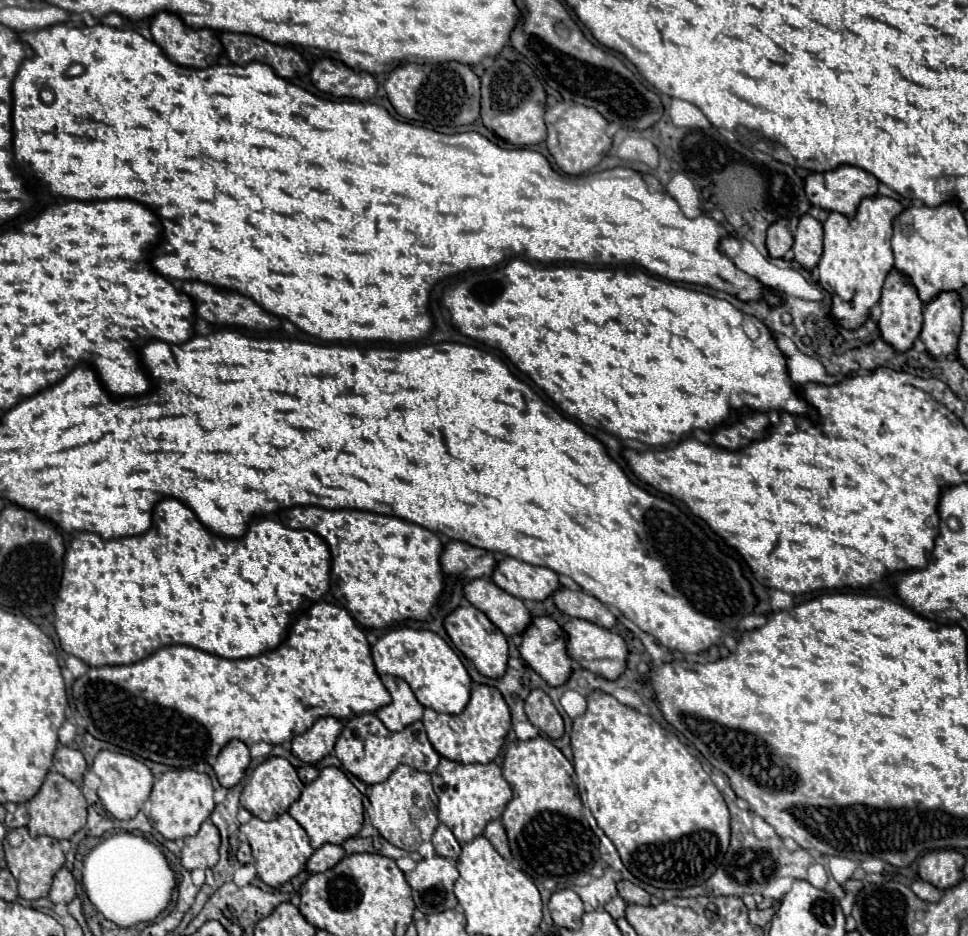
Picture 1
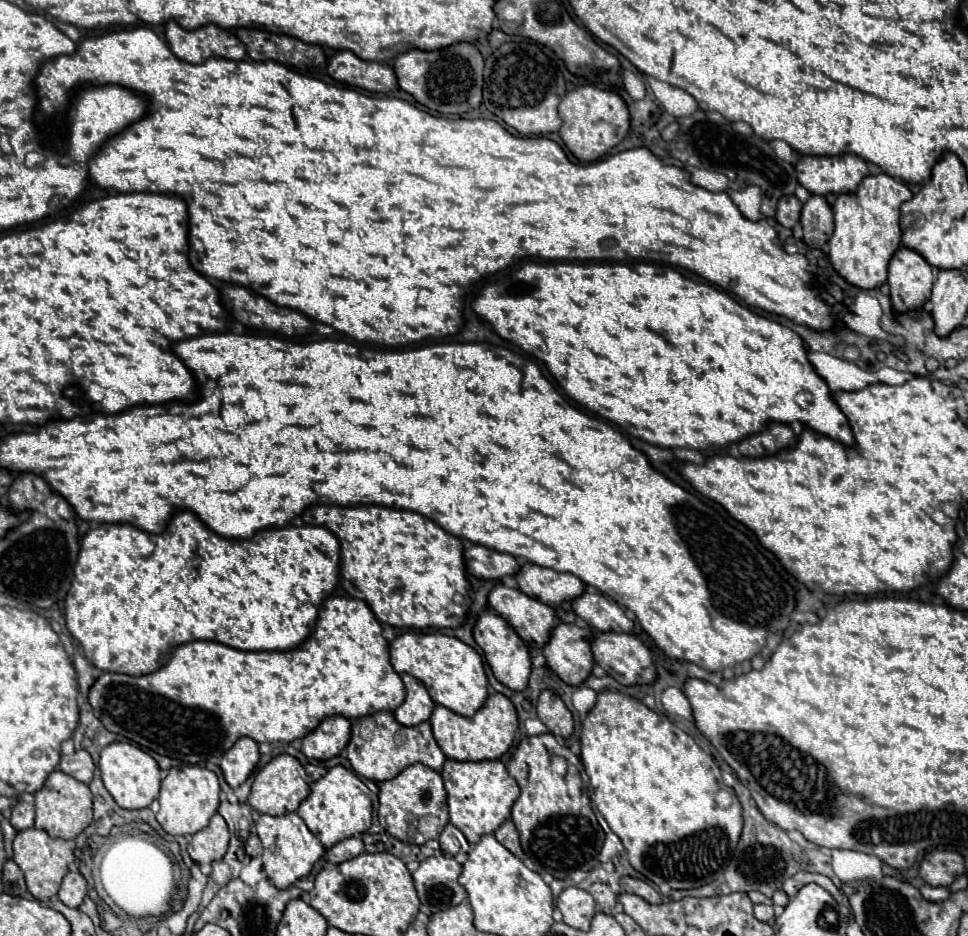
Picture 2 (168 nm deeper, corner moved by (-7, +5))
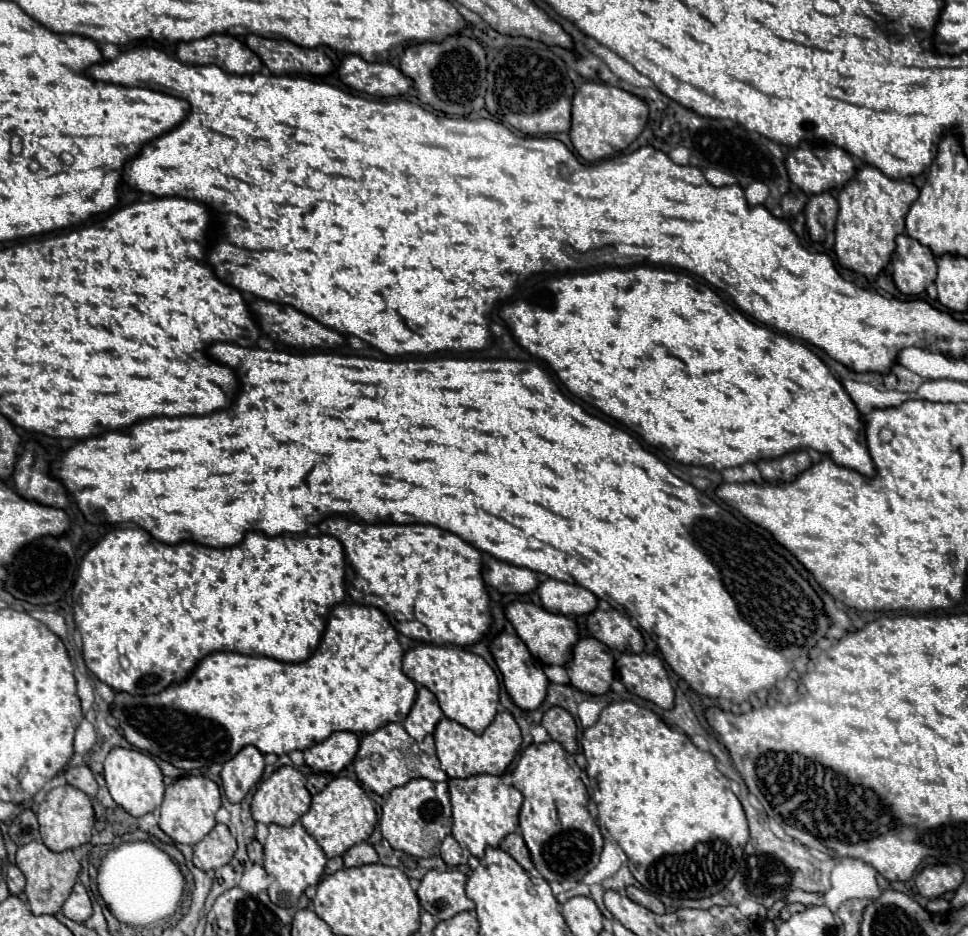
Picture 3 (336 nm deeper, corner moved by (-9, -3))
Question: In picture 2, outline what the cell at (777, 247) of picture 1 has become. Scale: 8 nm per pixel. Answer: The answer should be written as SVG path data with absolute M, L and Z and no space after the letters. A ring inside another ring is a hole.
M787 196L787 198L781 198L779 200L779 206L777 206L777 222L785 228L793 228L797 222L799 222L799 216L801 216L801 202L795 198L795 196Z

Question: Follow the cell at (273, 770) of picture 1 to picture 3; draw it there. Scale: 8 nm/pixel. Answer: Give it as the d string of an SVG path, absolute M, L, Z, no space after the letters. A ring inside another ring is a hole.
M281 766L267 780L263 780L257 792L253 794L251 812L257 822L291 826L309 810L309 806L311 806L311 794L305 788L305 776L293 766Z

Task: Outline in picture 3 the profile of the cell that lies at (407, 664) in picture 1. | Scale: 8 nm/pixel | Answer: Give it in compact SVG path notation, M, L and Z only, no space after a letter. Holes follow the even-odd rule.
M423 644L411 648L403 656L403 674L413 682L429 688L449 720L455 720L469 730L481 734L497 714L499 682L491 666L477 654L457 646Z

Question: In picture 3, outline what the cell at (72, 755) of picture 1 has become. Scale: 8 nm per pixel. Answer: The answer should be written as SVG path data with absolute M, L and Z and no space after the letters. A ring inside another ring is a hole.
M71 766L65 770L65 778L67 778L67 784L83 790L85 794L89 796L97 794L97 782L89 766Z

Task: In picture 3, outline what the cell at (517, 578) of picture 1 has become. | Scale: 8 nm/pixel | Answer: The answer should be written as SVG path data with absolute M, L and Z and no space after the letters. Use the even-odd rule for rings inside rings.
M545 580L537 586L535 594L541 600L541 606L549 612L557 612L557 614L589 614L597 608L597 596L589 590L585 590L583 586L577 584L567 584L567 582L559 582L559 580Z

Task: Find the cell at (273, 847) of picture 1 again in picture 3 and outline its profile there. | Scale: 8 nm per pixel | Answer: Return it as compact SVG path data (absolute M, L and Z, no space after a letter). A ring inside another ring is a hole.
M295 822L293 826L277 826L269 824L269 836L265 840L265 862L263 868L271 878L269 884L269 898L277 906L295 906L299 896L307 886L317 886L321 880L323 868L325 868L327 856L321 850L321 846L315 842L313 836L309 836L301 822Z

